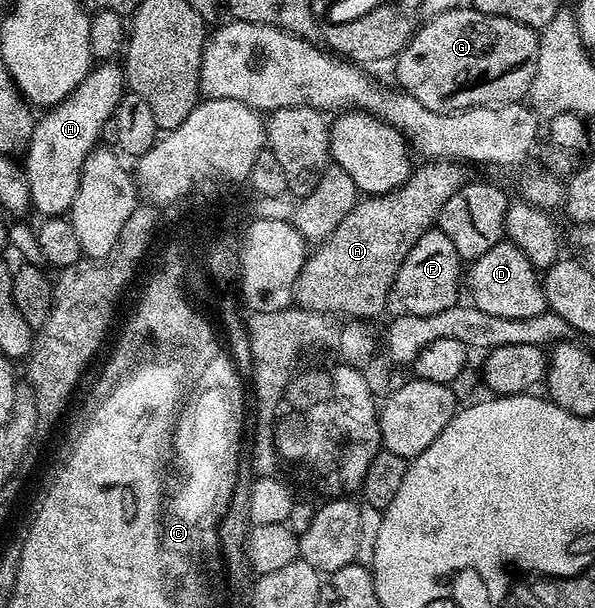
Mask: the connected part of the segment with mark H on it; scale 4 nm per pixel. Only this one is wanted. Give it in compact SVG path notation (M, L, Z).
M100 63L88 72L86 79L74 89L69 97L51 106L45 112L48 114L35 122L32 138L29 140L28 148L22 157L22 166L30 183L31 208L35 212L40 212L41 218L62 217L71 210L74 195L78 195L82 167L101 140L103 124L107 120L115 118L116 108L123 99L125 92L126 82L123 68L116 63Z

